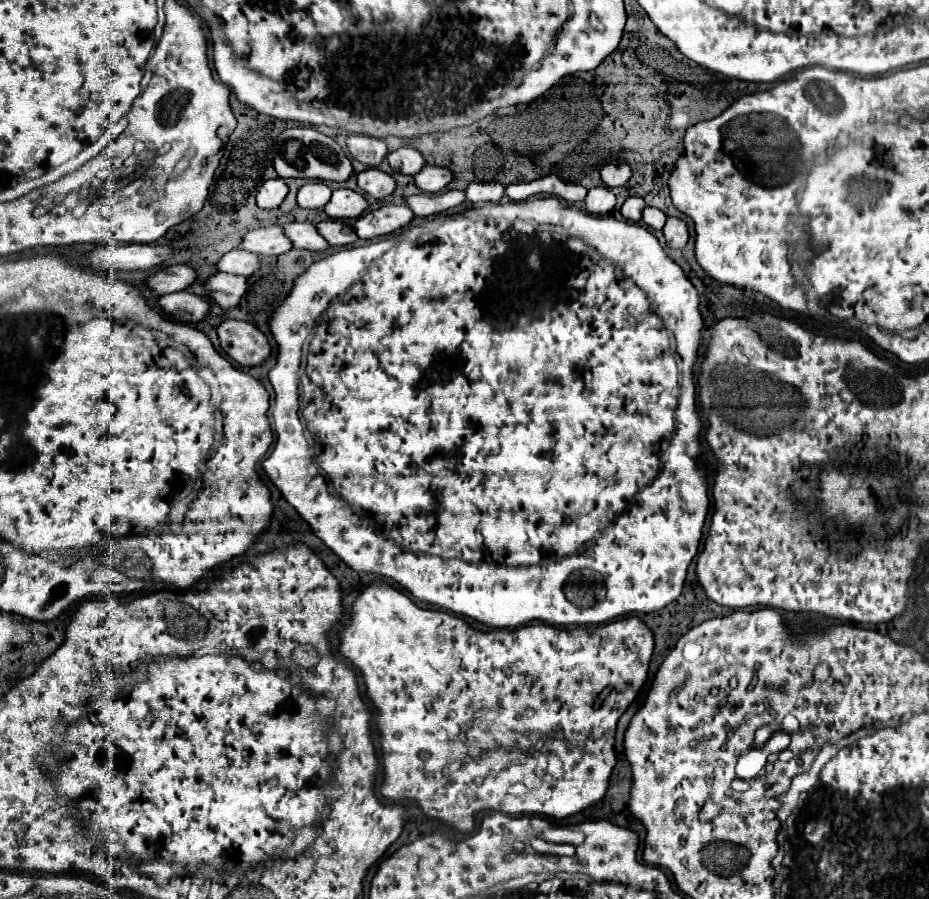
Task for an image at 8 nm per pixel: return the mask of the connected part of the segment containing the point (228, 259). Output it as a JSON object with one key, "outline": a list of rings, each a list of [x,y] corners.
{"outline":[[[238,248],[238,250],[232,250],[222,256],[222,260],[218,262],[218,270],[230,272],[230,274],[252,276],[252,272],[256,272],[256,268],[260,268],[260,260],[262,260],[262,256],[256,256],[252,252],[244,252]]]}

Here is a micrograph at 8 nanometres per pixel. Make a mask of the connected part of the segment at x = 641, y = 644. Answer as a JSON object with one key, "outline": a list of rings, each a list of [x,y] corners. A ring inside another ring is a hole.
{"outline":[[[374,580],[354,600],[350,620],[338,634],[338,652],[362,674],[366,696],[376,708],[374,722],[380,734],[384,768],[380,794],[392,802],[416,802],[428,818],[468,834],[486,810],[542,814],[562,820],[604,798],[616,764],[616,724],[648,680],[654,634],[636,616],[600,626],[556,628],[550,624],[526,624],[520,628],[478,630],[460,616],[420,608],[386,580]],[[610,684],[612,696],[596,707],[600,692]],[[488,712],[494,712],[492,720],[486,718]],[[462,736],[472,736],[472,742],[478,740],[478,744],[466,750],[462,748],[466,744]],[[548,754],[558,756],[564,766],[560,780],[546,772]],[[516,784],[524,784],[530,792],[516,796]]]}

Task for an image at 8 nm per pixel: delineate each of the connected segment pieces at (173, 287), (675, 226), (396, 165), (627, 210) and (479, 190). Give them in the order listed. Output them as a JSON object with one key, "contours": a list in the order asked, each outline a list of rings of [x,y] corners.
{"contours":[[[[180,264],[180,266],[168,266],[166,270],[150,276],[146,280],[146,284],[156,290],[158,294],[170,294],[170,292],[180,292],[186,290],[188,286],[192,286],[196,282],[198,274],[196,268],[188,266],[188,264]]],[[[668,218],[662,232],[670,248],[684,248],[688,242],[688,226],[680,218]]],[[[402,146],[402,148],[394,150],[394,152],[390,152],[386,160],[388,160],[390,168],[394,172],[398,172],[398,174],[404,174],[404,172],[416,174],[426,164],[424,156],[420,156],[420,152],[416,148],[412,148],[412,146]]],[[[628,198],[622,206],[622,216],[630,222],[640,222],[642,220],[642,210],[644,210],[644,200],[642,198]]],[[[476,182],[466,188],[466,198],[478,202],[500,202],[504,198],[504,186],[498,182]]]]}

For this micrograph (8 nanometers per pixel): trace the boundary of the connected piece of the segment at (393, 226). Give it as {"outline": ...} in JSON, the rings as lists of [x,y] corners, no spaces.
{"outline":[[[386,204],[360,216],[354,224],[354,232],[364,240],[374,240],[404,228],[412,220],[414,220],[414,212],[408,206]]]}

